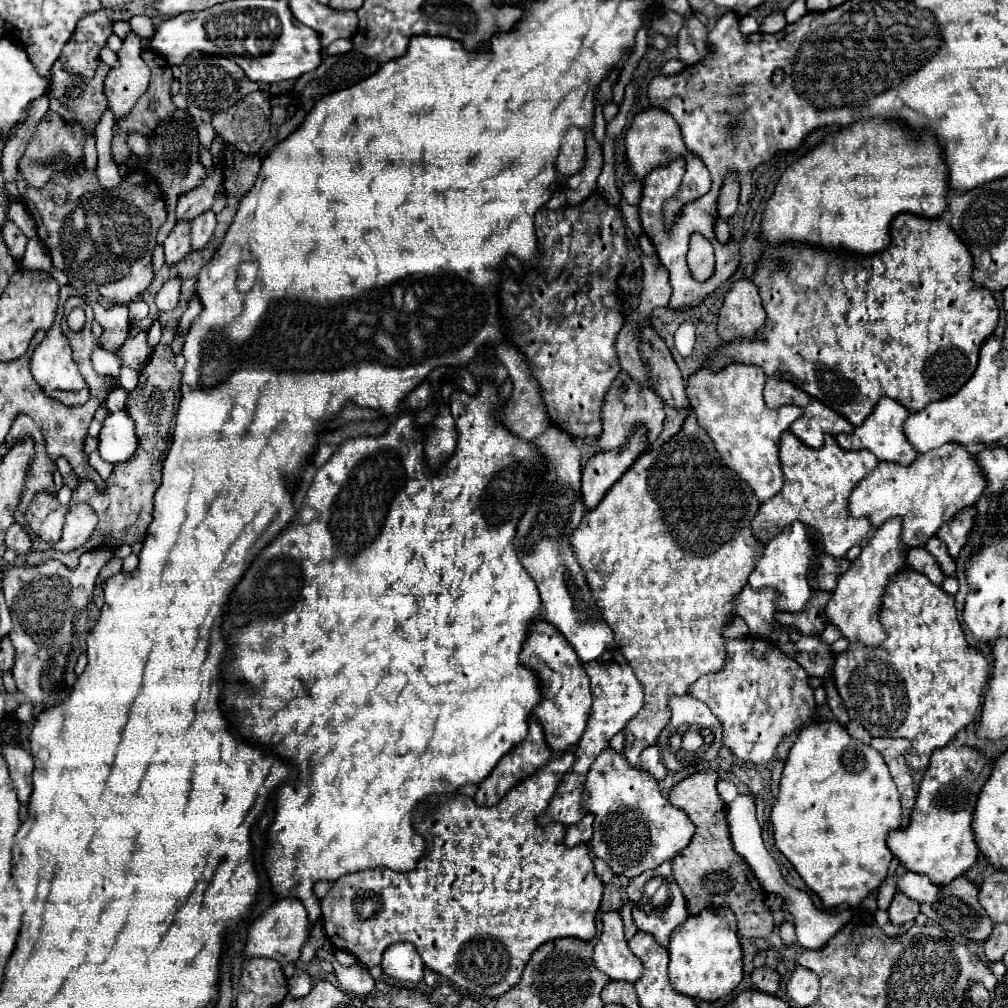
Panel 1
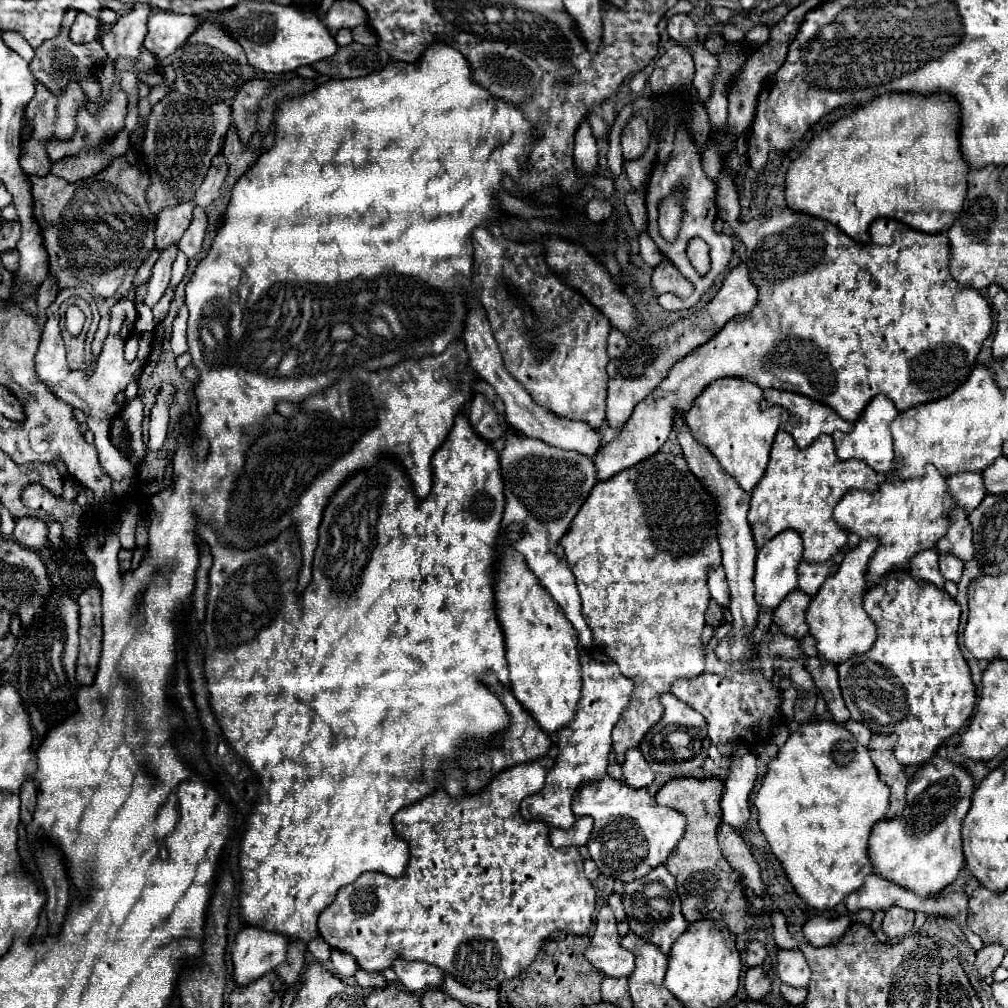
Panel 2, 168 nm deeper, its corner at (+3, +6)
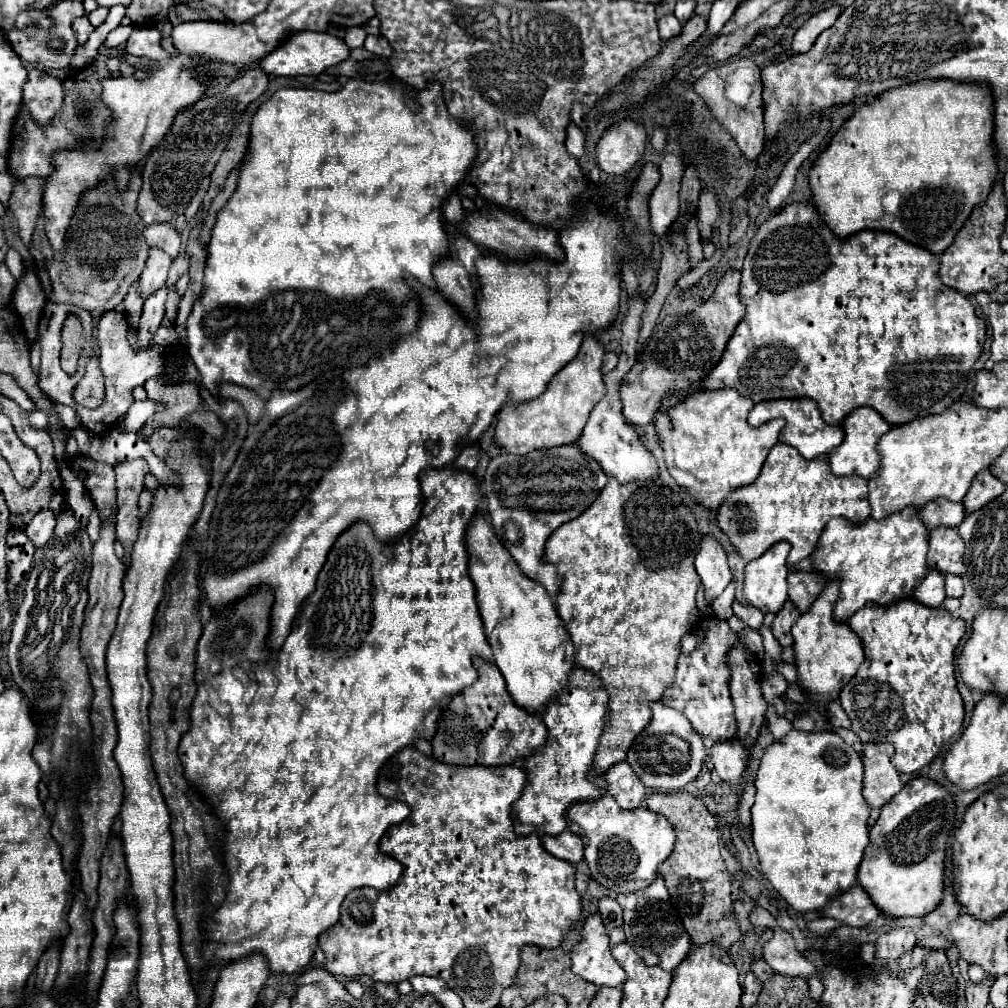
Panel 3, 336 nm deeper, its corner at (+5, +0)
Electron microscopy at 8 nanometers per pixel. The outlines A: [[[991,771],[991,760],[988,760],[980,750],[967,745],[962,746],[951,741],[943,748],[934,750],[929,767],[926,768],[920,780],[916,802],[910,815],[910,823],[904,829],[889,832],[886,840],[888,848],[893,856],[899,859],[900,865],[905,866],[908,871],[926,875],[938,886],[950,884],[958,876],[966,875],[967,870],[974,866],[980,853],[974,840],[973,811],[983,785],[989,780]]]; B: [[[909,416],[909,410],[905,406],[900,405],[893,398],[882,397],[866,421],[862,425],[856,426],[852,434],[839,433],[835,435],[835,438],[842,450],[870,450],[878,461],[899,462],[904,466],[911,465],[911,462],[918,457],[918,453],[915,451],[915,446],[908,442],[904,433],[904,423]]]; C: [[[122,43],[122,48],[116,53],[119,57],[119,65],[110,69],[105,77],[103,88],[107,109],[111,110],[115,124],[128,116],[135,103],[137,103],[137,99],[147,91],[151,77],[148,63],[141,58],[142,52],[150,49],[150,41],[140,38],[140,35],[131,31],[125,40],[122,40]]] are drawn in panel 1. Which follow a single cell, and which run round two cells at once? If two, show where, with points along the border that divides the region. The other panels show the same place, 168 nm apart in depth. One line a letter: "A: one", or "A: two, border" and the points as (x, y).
A: one
B: one
C: one

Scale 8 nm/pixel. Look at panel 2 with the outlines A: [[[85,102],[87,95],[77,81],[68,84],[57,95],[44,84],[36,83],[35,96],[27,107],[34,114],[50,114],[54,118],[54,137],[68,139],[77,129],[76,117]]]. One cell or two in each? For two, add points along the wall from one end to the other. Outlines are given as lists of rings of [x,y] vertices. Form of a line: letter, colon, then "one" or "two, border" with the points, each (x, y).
A: one

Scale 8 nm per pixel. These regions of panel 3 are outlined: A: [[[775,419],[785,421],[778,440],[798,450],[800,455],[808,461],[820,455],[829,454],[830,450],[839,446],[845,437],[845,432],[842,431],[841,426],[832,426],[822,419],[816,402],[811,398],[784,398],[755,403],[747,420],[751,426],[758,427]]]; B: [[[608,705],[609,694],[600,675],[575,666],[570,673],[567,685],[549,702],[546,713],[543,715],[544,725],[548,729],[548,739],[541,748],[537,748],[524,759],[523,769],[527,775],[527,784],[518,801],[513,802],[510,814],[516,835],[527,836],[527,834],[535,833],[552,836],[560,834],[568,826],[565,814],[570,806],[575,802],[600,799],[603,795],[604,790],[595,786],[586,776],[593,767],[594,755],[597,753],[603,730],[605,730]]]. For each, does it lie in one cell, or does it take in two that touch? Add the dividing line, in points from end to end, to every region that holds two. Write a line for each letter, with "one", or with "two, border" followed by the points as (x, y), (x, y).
A: one
B: one

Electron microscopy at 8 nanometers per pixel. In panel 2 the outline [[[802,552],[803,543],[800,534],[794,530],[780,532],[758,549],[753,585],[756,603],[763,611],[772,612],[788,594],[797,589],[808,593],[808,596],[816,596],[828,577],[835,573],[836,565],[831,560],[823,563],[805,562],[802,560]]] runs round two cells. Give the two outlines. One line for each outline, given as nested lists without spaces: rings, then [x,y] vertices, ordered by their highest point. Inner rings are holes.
[[[794,530],[780,532],[758,549],[753,585],[756,603],[763,611],[772,612],[788,594],[798,589],[797,567],[802,561],[802,552],[803,543],[800,534]]]
[[[802,560],[797,567],[798,589],[816,596],[824,582],[836,571],[836,565],[828,560],[823,563],[805,562]]]

